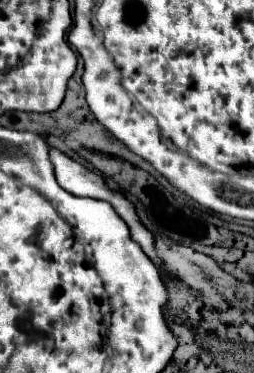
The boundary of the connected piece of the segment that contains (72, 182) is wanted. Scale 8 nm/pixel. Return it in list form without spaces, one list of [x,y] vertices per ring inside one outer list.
[[[50,149],[50,161],[52,161],[52,165],[54,165],[54,175],[56,175],[56,179],[58,179],[58,185],[62,187],[62,189],[66,189],[68,193],[72,193],[72,195],[78,195],[78,197],[94,197],[94,199],[102,199],[102,201],[108,201],[118,213],[120,213],[120,217],[128,223],[128,227],[130,227],[130,233],[132,233],[132,239],[142,247],[142,251],[152,259],[152,263],[160,269],[160,265],[162,263],[158,263],[160,261],[160,257],[154,253],[154,241],[152,241],[152,233],[140,223],[140,219],[138,219],[138,215],[136,215],[136,211],[134,211],[134,205],[122,195],[122,193],[118,193],[118,191],[112,191],[106,183],[104,183],[104,179],[98,175],[98,173],[94,173],[94,171],[90,171],[90,169],[86,169],[84,165],[80,165],[78,161],[74,161],[74,159],[70,159],[68,155],[64,155],[62,151],[58,151],[58,149]]]

